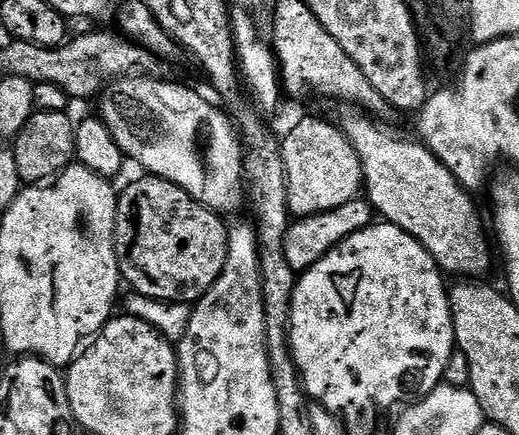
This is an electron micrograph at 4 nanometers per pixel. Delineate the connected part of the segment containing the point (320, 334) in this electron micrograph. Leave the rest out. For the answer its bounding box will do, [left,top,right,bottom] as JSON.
[290,220,456,410]

